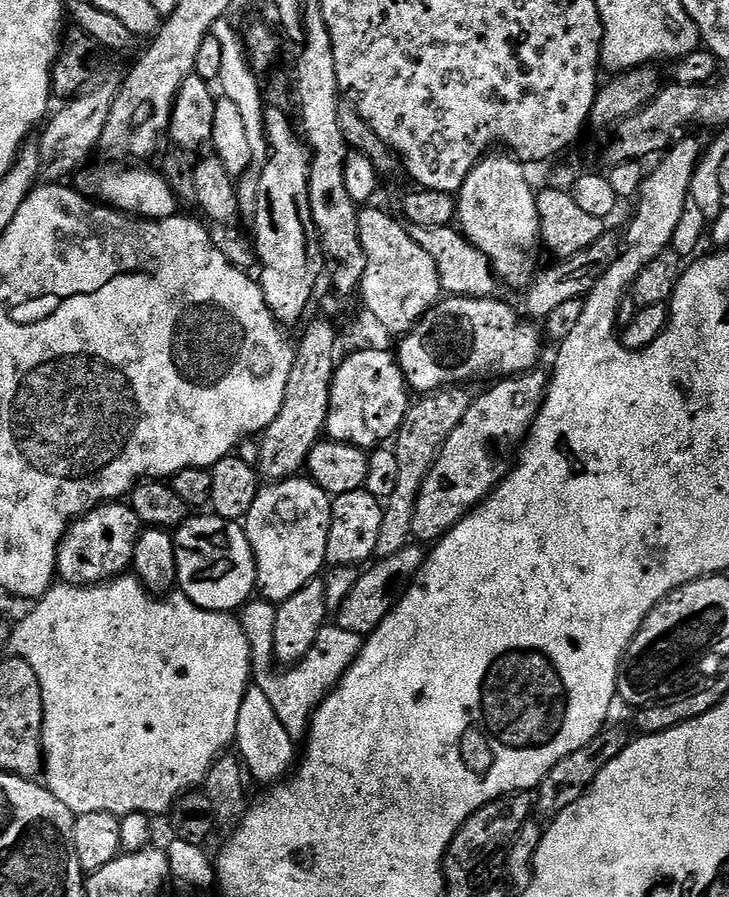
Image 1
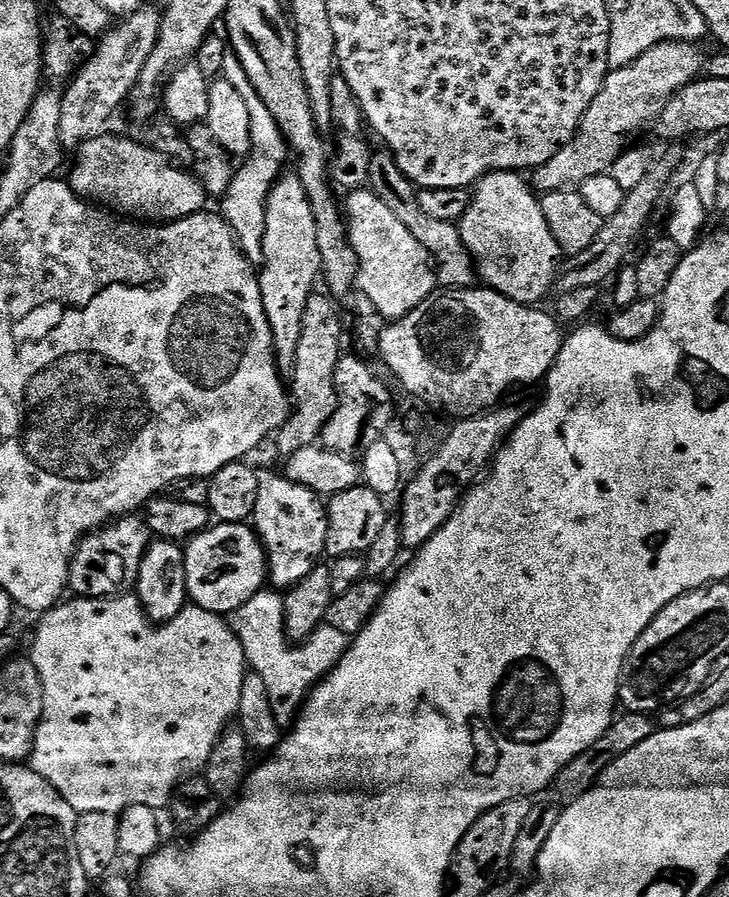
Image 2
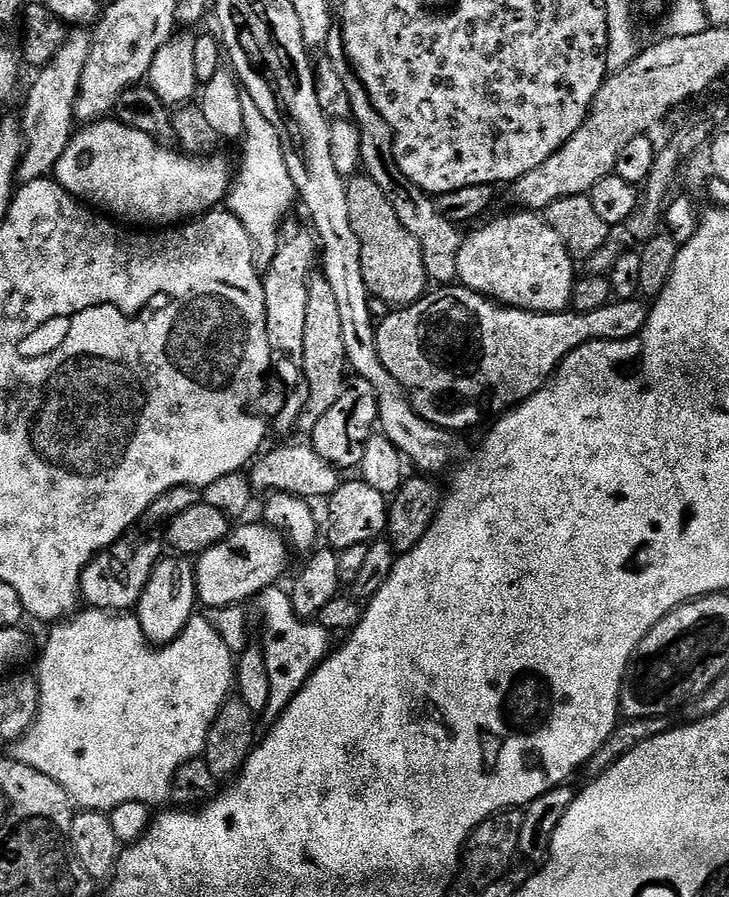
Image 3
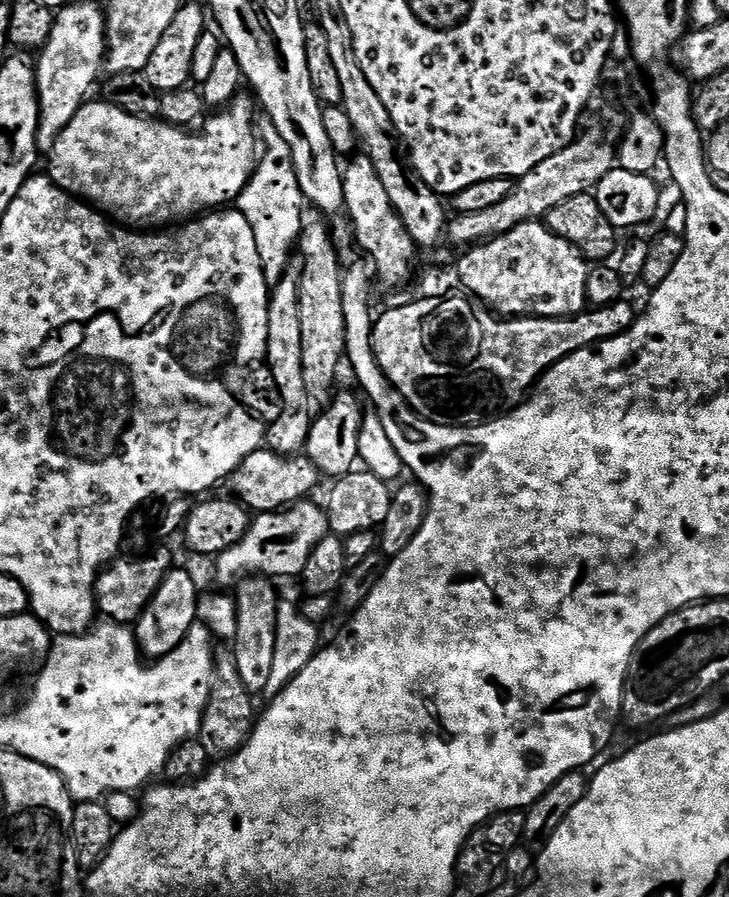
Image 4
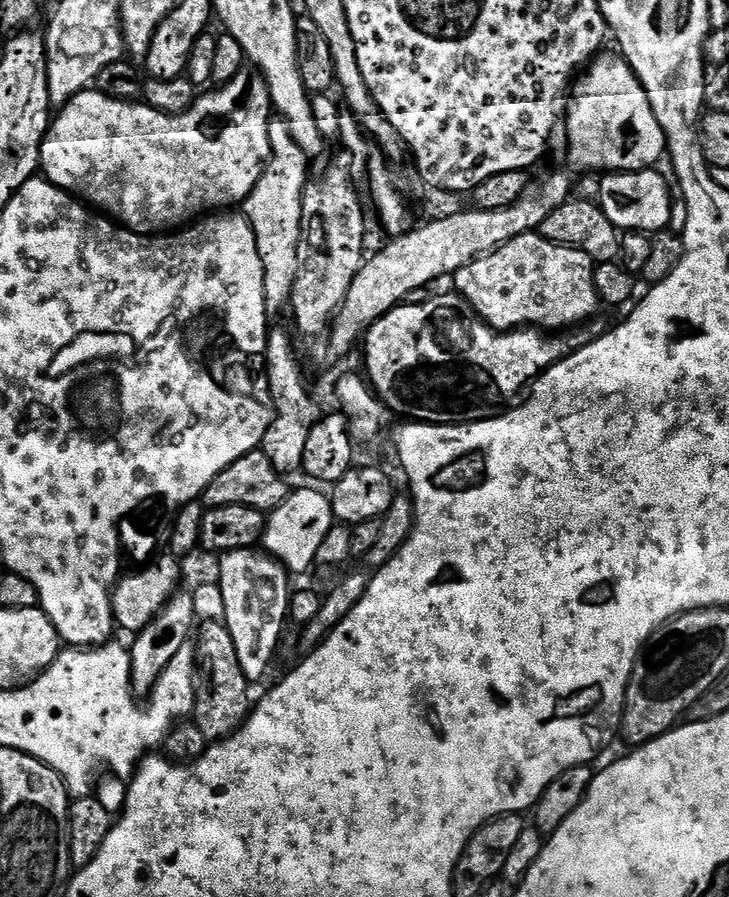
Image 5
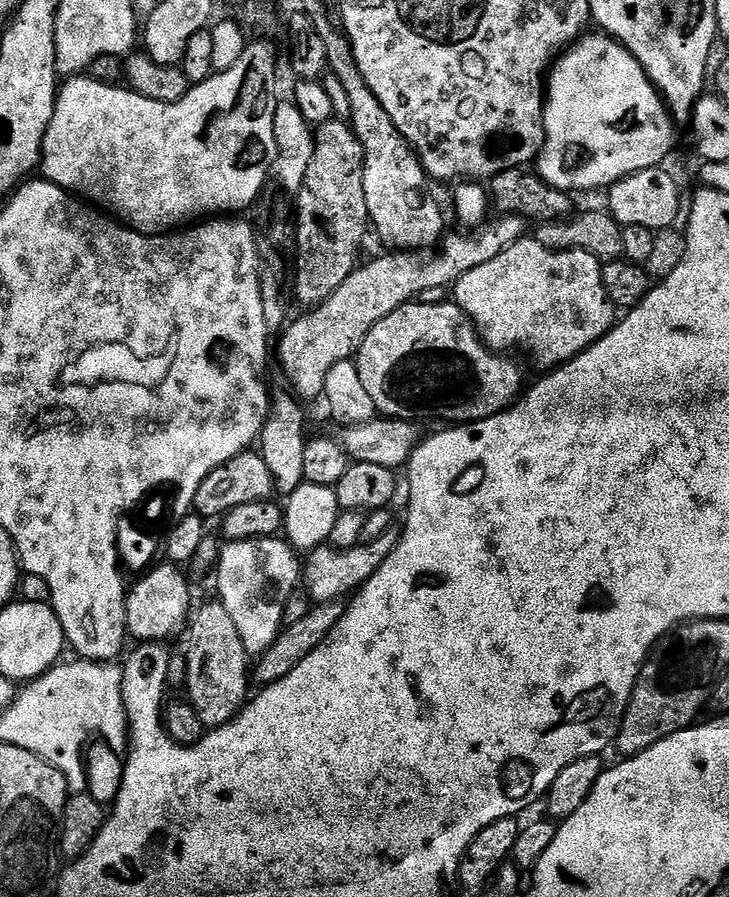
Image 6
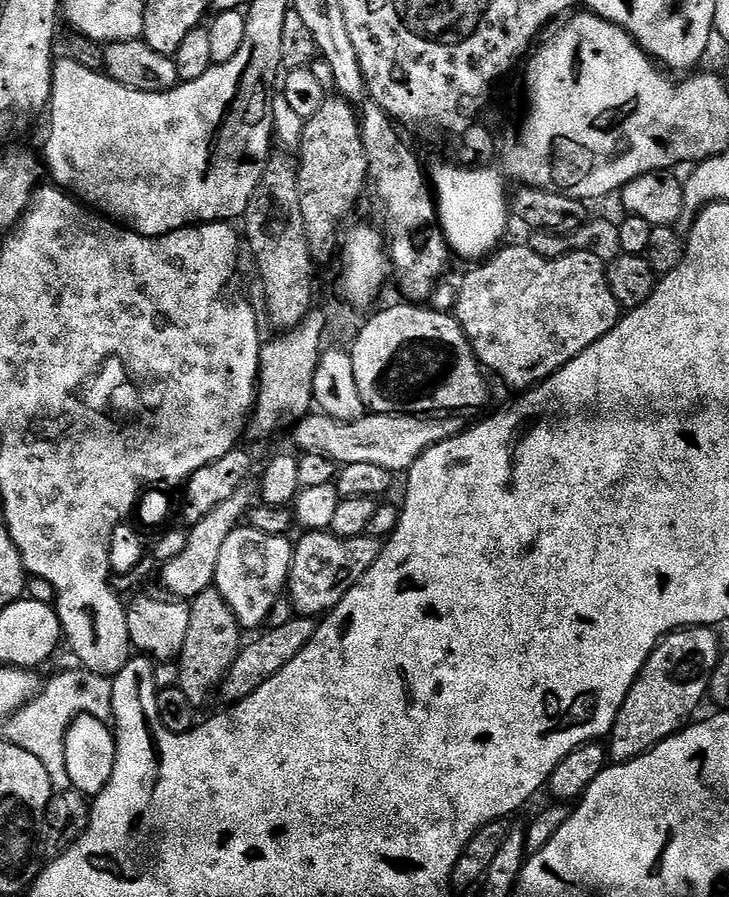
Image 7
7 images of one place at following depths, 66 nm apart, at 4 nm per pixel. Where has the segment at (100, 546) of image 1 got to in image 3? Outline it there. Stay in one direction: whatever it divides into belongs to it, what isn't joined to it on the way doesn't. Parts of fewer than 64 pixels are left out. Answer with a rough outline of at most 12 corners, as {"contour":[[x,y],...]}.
{"contour":[[129,534],[100,552],[80,579],[88,608],[135,609],[165,555]]}

